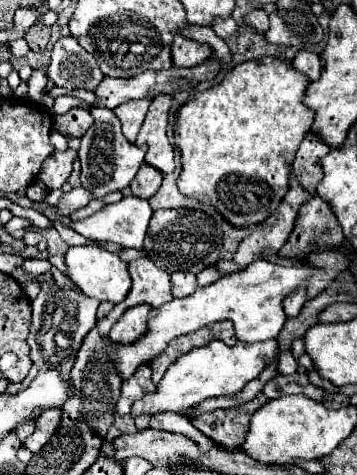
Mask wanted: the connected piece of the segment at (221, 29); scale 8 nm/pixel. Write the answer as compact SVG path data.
M231 16L229 18L215 18L211 28L219 38L225 40L225 38L229 38L229 36L233 36L237 32L237 22Z

